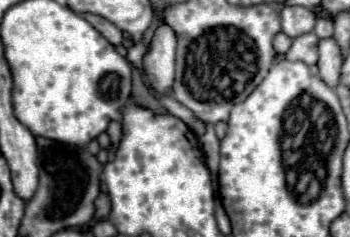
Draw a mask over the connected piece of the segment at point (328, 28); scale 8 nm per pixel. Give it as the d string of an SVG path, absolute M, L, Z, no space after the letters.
M317 20L315 30L313 30L319 38L331 38L333 36L333 20Z

